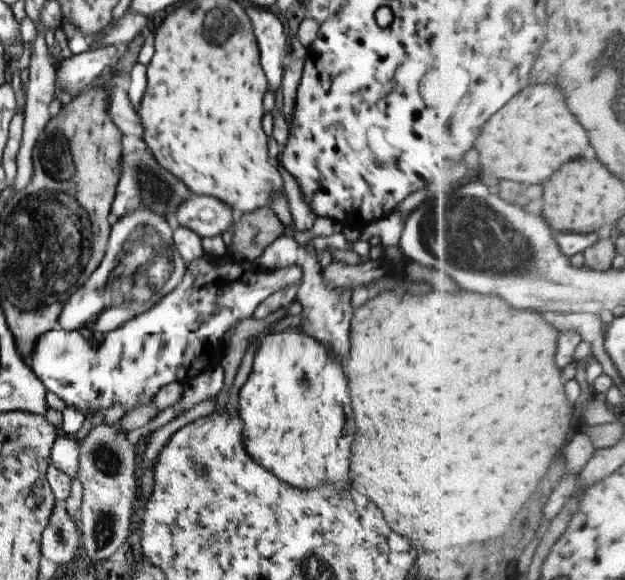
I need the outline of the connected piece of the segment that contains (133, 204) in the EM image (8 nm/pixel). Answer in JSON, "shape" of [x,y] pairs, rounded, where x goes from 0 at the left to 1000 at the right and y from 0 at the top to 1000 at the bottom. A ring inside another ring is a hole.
{"shape":[[[234,250],[230,257],[208,262],[192,260],[189,283],[192,283],[192,305],[189,305],[186,331],[171,372],[174,388],[186,384],[189,376],[202,369],[205,362],[234,353],[234,359],[240,359],[250,369],[256,369],[266,379],[266,384],[278,395],[283,390],[278,366],[282,366],[282,357],[293,350],[293,345],[306,334],[301,331],[301,322],[294,322],[285,305],[269,298],[262,288],[256,288],[246,278],[246,271],[240,267]]]}

